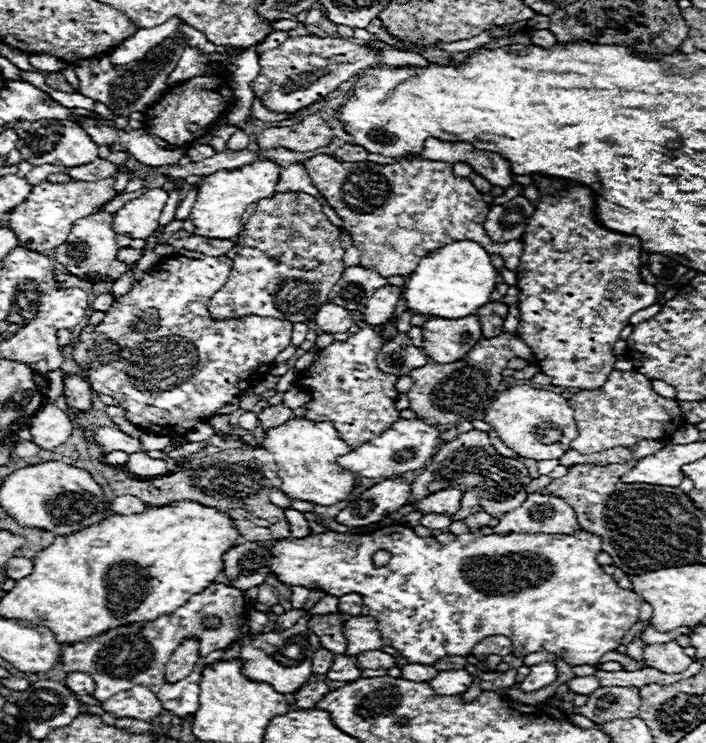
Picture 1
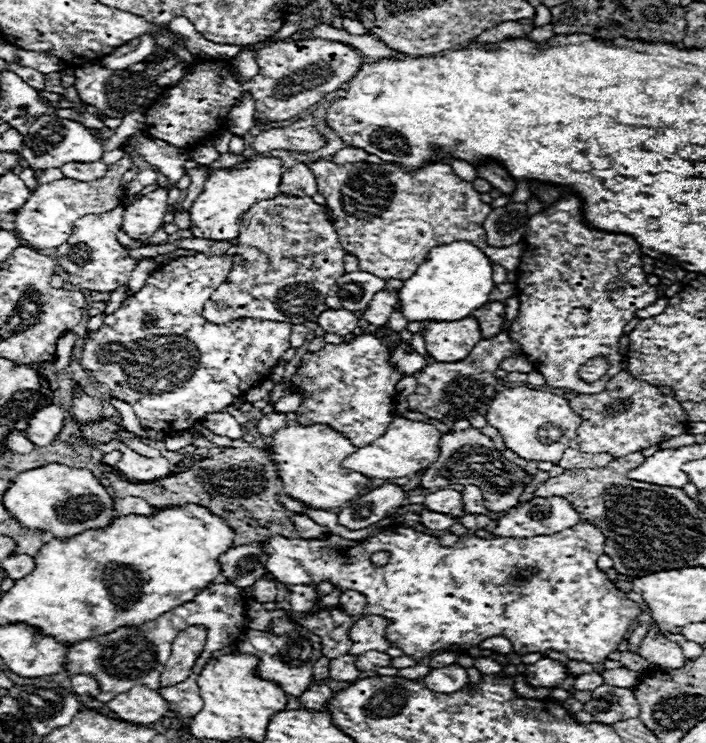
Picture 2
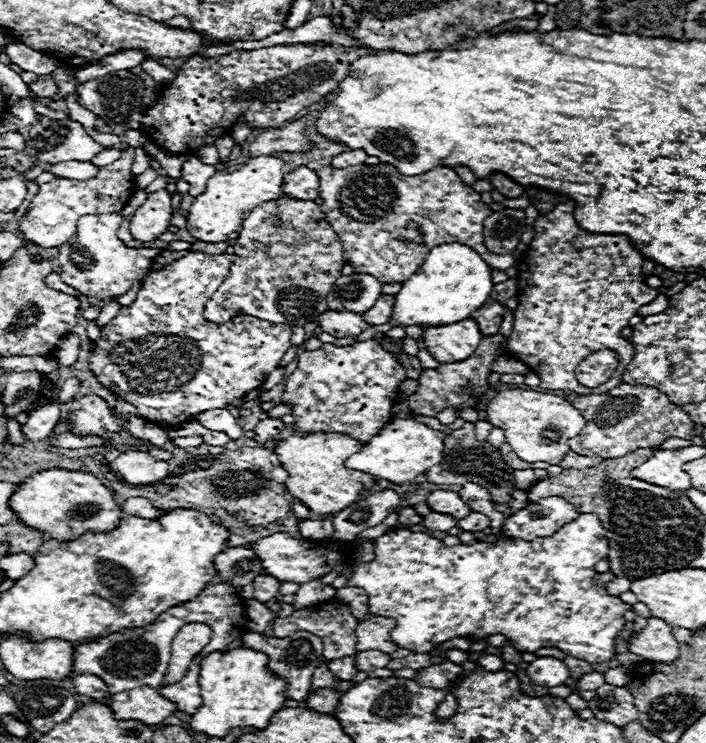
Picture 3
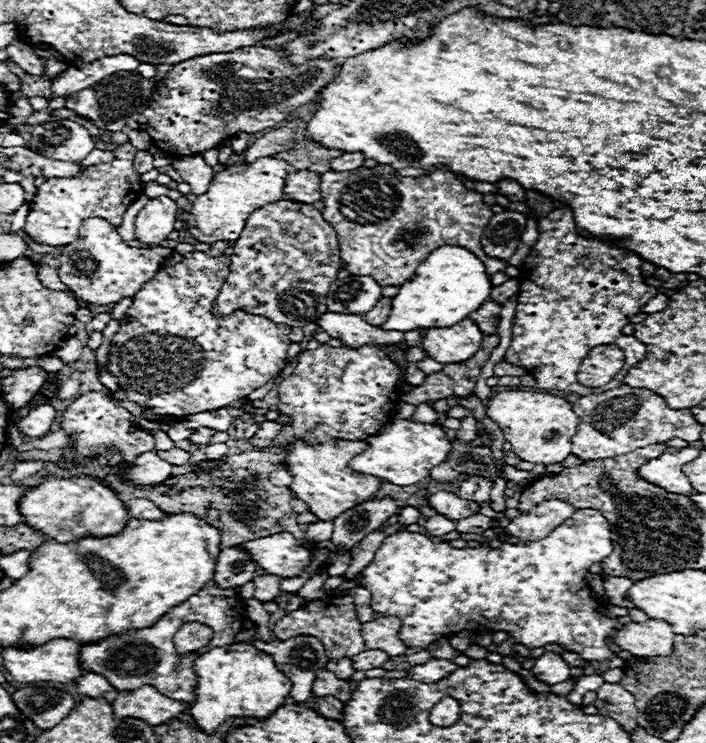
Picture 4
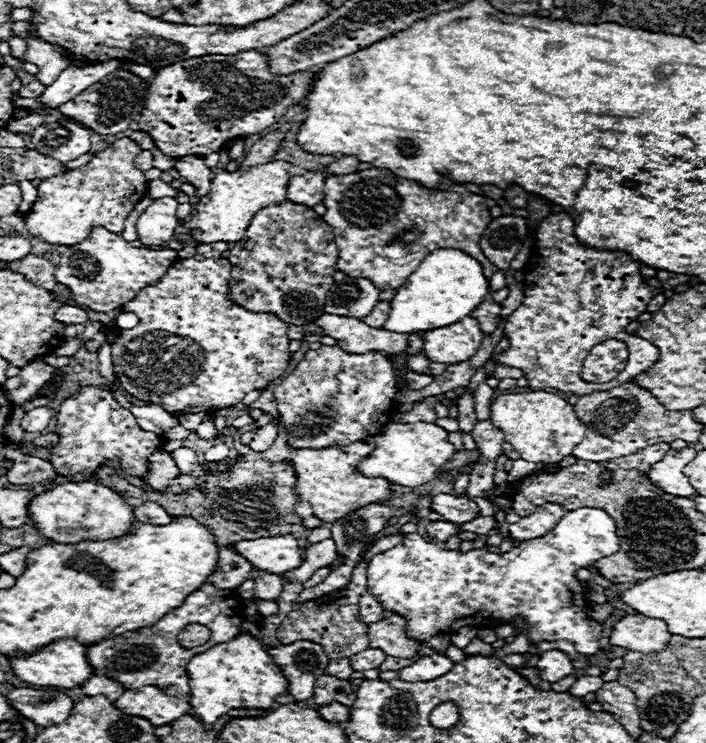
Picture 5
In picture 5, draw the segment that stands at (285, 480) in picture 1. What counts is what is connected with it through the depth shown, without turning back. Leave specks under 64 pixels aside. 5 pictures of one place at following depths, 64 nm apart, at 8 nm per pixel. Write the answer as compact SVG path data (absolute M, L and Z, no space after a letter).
M370 438L368 442L352 442L348 446L336 446L336 448L322 448L322 450L310 450L300 448L294 454L292 466L296 468L296 494L300 500L306 500L314 516L324 522L334 522L344 518L350 512L356 512L358 508L364 508L368 504L386 504L392 498L390 482L380 478L366 478L358 472L356 464L364 460L364 456L370 456L376 442Z

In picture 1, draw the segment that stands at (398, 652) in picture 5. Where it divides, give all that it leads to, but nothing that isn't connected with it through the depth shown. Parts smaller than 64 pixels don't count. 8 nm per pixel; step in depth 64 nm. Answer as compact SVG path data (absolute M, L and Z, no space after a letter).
M356 616L346 620L344 636L348 640L346 654L358 656L360 652L380 650L384 646L378 624L372 616Z

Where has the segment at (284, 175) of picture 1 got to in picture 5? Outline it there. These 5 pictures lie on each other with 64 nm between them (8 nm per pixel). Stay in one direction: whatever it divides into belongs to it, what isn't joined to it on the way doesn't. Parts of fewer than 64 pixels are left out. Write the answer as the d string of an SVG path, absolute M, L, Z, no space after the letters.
M308 172L304 176L292 176L288 184L288 200L294 204L316 206L324 200L324 172Z

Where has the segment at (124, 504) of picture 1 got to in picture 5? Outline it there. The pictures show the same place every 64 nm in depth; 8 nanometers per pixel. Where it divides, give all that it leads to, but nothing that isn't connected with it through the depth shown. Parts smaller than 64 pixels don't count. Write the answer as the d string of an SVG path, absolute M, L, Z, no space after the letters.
M146 502L144 506L136 506L134 518L140 522L148 522L148 524L170 524L172 522L172 516L162 506L158 506L154 502Z

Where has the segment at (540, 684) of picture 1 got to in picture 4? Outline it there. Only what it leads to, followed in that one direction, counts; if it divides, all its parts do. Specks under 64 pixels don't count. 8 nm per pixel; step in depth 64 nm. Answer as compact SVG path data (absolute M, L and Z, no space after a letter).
M546 652L540 658L536 658L532 674L538 680L552 686L552 684L558 684L558 682L564 682L570 678L570 666L564 662L564 658L560 654Z

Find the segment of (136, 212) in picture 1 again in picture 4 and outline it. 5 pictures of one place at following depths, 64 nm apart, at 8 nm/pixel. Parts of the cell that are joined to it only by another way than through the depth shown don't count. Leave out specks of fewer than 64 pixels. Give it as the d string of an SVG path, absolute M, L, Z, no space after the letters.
M168 196L152 198L136 216L136 238L144 244L160 244L176 224L176 202Z

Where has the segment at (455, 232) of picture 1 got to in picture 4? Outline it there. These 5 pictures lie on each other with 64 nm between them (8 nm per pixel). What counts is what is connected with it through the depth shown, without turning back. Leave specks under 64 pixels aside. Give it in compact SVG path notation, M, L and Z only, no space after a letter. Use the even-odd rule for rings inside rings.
M362 166L362 168L352 170L352 172L332 172L332 170L330 170L330 172L322 174L320 192L322 192L322 202L324 202L324 212L322 212L322 216L324 216L324 220L328 220L328 224L334 226L336 236L340 236L340 260L342 260L342 268L348 270L350 274L356 274L356 276L372 276L382 288L384 288L384 286L402 286L402 284L414 274L414 270L418 268L418 264L424 262L424 260L428 258L428 254L430 254L434 248L440 248L440 246L462 246L462 248L468 248L474 256L478 256L478 258L484 262L488 274L502 272L502 270L506 270L506 266L508 266L506 262L500 262L500 260L494 260L494 258L486 256L484 250L482 250L482 244L480 244L480 236L482 236L484 224L488 224L488 220L492 218L492 210L490 210L490 206L484 204L482 194L468 190L468 188L462 184L462 180L460 180L458 176L454 176L452 172L436 170L436 172L432 172L430 176L422 176L422 178L406 178L406 176L396 174L390 166L376 166L376 168L364 168L364 166ZM392 226L406 226L406 228L408 228L408 230L404 232L404 240L398 242L398 248L400 248L400 250L398 250L396 256L394 256L394 254L386 254L386 250L382 250L382 248L384 248L384 240L382 240L382 236L384 236L384 232L386 232L388 228L392 228Z

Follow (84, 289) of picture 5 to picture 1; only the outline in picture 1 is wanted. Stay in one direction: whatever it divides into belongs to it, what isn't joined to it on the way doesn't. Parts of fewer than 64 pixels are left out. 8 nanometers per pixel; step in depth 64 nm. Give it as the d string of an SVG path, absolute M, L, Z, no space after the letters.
M98 212L74 222L68 240L60 248L56 248L54 258L80 280L88 280L90 274L106 274L108 276L106 282L116 282L130 268L130 264L118 262L116 254L118 254L118 246L116 246L116 232L112 230L112 214Z

